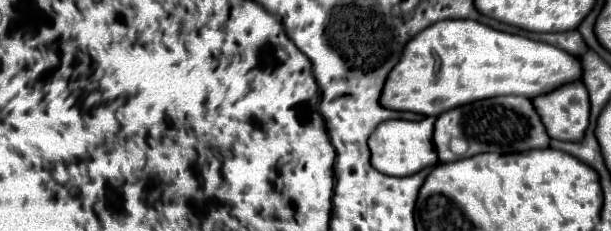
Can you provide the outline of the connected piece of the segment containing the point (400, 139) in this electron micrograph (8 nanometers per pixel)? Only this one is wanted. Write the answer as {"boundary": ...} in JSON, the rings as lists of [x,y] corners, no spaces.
{"boundary":[[[424,117],[422,121],[400,121],[398,119],[398,121],[380,123],[368,139],[368,147],[372,153],[370,157],[372,167],[392,177],[408,177],[426,167],[434,167],[438,163],[438,155],[432,143],[434,121],[436,121],[434,117]]]}

